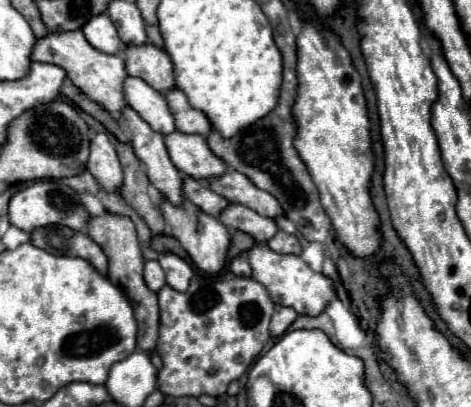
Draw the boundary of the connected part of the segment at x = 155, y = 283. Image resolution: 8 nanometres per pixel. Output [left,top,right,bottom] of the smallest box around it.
[144,261,166,291]

